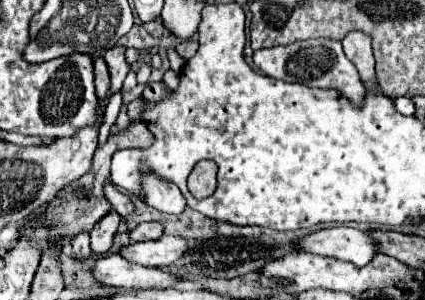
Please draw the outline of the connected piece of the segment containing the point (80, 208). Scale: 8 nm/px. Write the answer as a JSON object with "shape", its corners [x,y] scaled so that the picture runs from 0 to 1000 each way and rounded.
{"shape":[[[311,407],[292,440],[273,440],[268,453],[254,453],[249,480],[231,487],[226,493],[226,513],[221,513],[221,567],[174,607],[165,607],[160,620],[151,620],[132,660],[122,660],[108,687],[104,687],[104,707],[94,713],[94,733],[85,733],[80,747],[66,747],[66,760],[132,760],[127,780],[118,780],[113,793],[113,813],[160,813],[160,793],[188,780],[188,773],[212,773],[221,760],[226,740],[235,740],[235,727],[245,727],[245,713],[254,713],[264,700],[259,673],[245,660],[245,640],[240,640],[240,613],[254,600],[254,567],[259,567],[259,527],[273,500],[282,493],[306,493],[306,480],[320,480],[320,487],[334,487],[334,493],[348,493],[358,480],[358,447],[348,440],[344,413],[339,407]]]}

